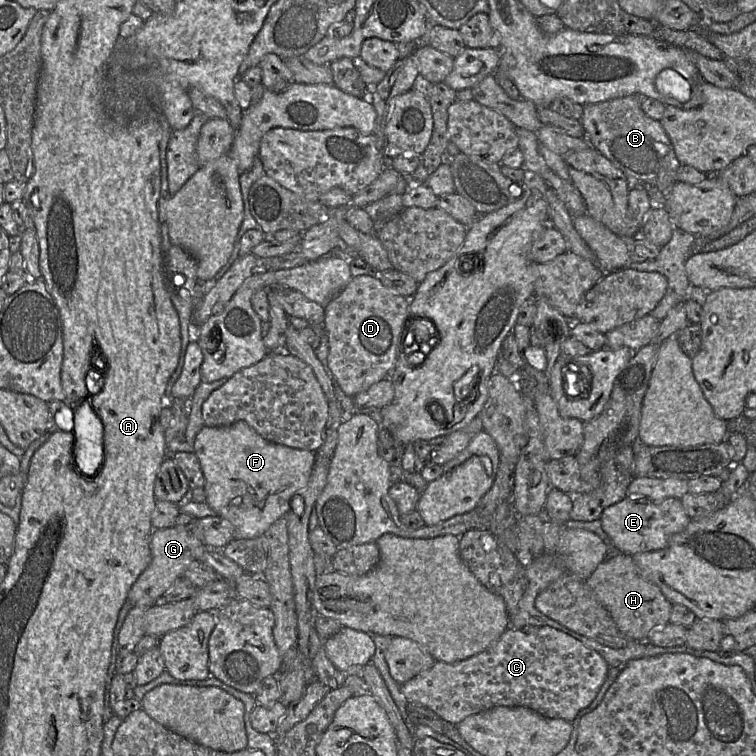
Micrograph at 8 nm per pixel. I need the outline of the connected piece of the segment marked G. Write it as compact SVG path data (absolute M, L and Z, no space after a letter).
M175 525L170 528L154 529L150 540L150 549L152 554L151 562L140 574L128 593L128 599L134 606L151 607L160 603L162 601L162 597L174 582L177 579L184 577L184 573L189 565L194 560L202 559L206 546L191 531L187 530L186 527Z

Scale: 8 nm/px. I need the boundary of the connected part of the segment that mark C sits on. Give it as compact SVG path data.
M534 626L523 627L522 629L506 629L498 640L489 648L462 661L456 663L435 661L432 667L401 684L400 690L409 702L415 702L426 706L434 711L440 719L446 720L453 724L458 724L467 716L488 710L494 706L523 706L548 718L559 718L572 722L581 709L586 708L591 704L604 683L607 673L607 662L595 650L586 647L581 641L561 630L550 626Z

